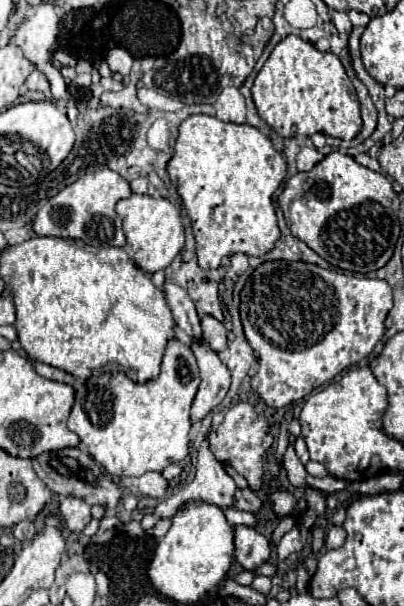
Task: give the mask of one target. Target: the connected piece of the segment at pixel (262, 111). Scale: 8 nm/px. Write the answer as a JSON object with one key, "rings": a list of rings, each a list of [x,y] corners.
{"rings":[[[296,35],[282,39],[274,47],[254,81],[252,97],[258,115],[282,137],[324,133],[350,141],[362,129],[360,103],[340,59],[330,51],[320,53],[310,41]]]}

